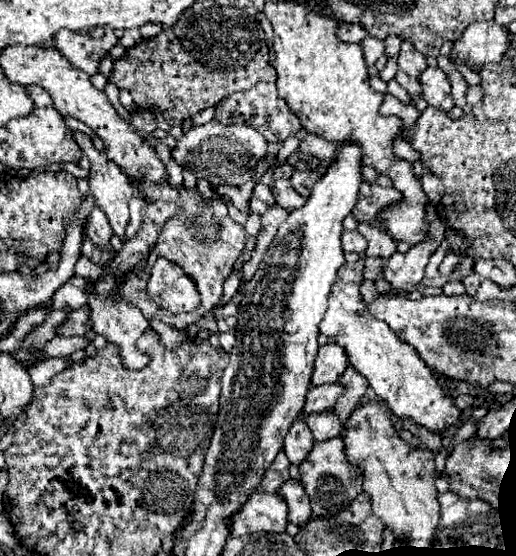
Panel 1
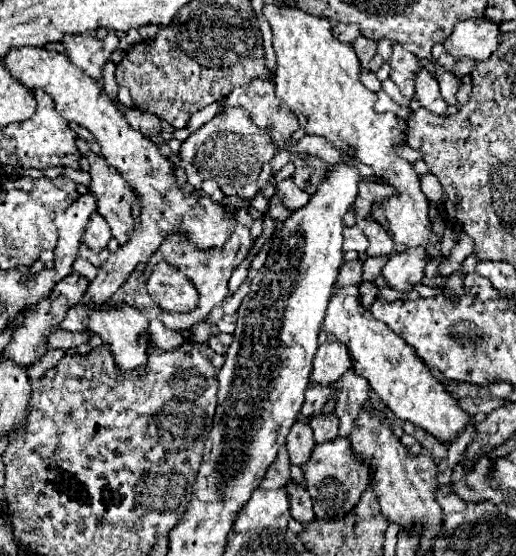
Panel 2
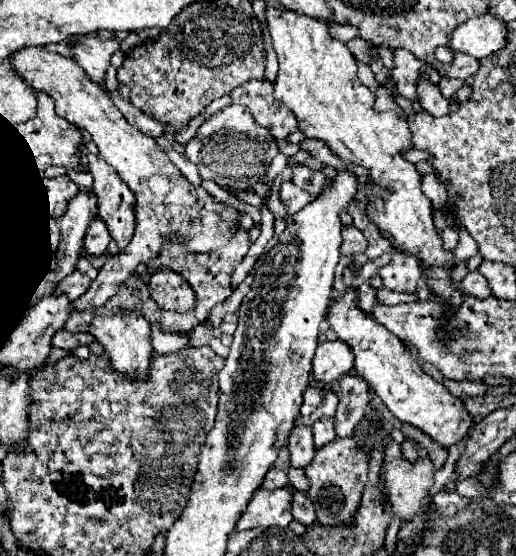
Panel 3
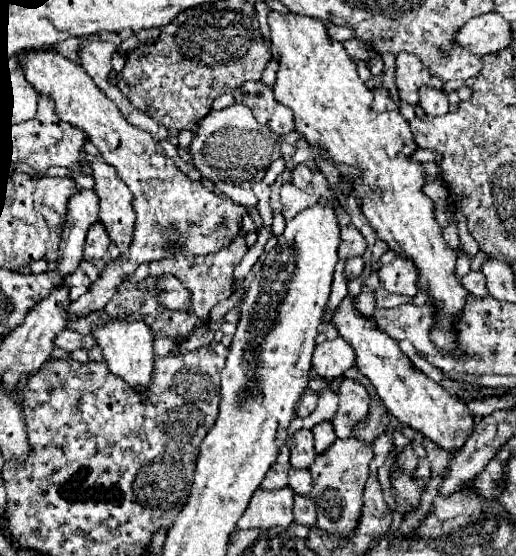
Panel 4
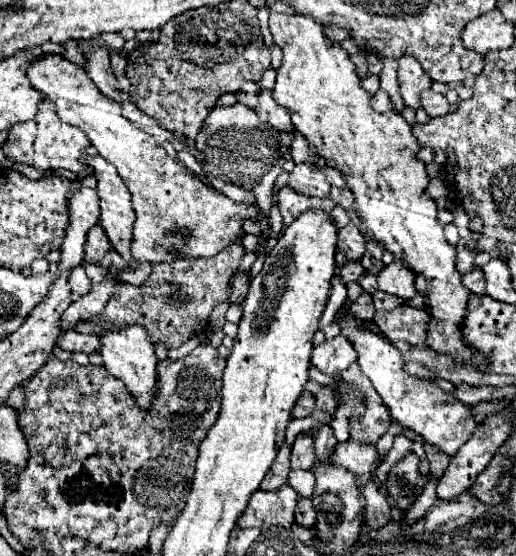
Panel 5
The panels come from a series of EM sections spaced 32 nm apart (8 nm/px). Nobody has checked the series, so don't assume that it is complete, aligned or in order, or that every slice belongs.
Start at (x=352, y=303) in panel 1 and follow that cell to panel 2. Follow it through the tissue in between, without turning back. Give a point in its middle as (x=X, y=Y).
(x=395, y=374)

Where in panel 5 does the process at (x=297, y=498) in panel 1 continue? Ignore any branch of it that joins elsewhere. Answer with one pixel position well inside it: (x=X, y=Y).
(x=306, y=517)

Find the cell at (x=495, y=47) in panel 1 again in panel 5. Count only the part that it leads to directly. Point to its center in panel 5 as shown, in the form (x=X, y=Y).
(x=490, y=32)

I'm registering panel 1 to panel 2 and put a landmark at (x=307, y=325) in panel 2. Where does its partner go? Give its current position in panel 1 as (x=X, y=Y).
(x=307, y=326)

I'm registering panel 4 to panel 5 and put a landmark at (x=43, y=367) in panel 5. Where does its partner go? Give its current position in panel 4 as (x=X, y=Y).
(x=43, y=367)

